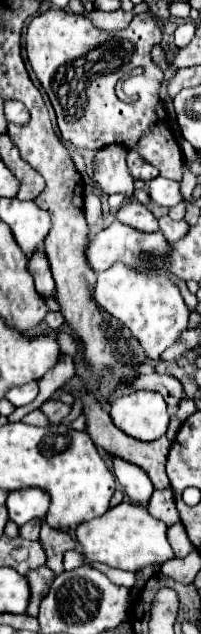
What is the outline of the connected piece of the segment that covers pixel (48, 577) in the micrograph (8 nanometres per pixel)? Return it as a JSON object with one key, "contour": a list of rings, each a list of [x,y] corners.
{"contour":[[[39,567],[35,571],[29,571],[27,581],[29,581],[29,589],[31,589],[31,599],[29,599],[29,607],[27,607],[27,615],[37,617],[39,611],[39,603],[45,597],[45,593],[49,591],[51,583],[53,583],[55,575],[49,567]]]}

